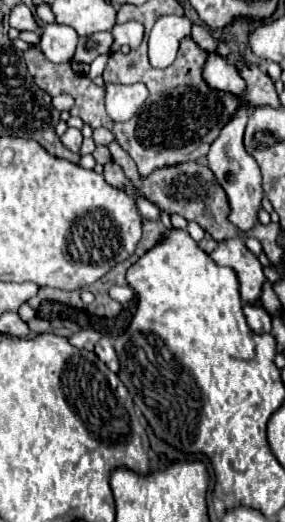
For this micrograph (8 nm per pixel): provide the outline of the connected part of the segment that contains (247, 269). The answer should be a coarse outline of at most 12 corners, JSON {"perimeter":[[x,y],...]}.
{"perimeter":[[241,237],[219,241],[209,257],[237,273],[243,303],[261,297],[259,259]]}

